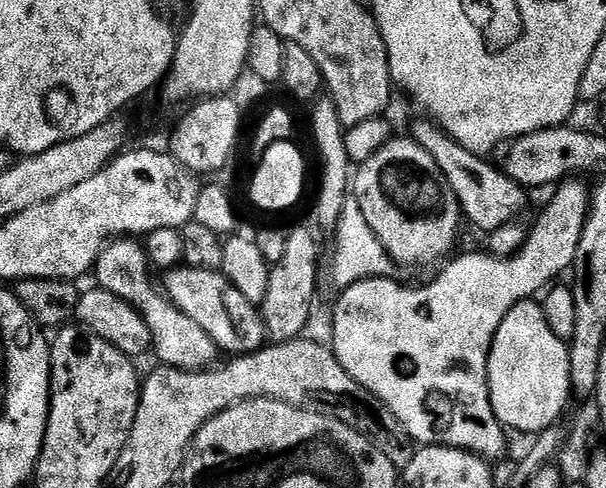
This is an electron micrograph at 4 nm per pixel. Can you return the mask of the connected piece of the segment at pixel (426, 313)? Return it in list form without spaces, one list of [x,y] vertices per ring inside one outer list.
[[[569,178],[553,191],[557,192],[553,194],[552,201],[541,210],[536,225],[531,225],[528,239],[513,256],[501,258],[483,251],[457,255],[448,262],[453,264],[445,263],[444,273],[425,288],[407,288],[404,284],[395,284],[395,279],[377,278],[360,280],[343,289],[345,292],[341,294],[336,313],[332,316],[330,347],[346,374],[386,402],[417,445],[443,444],[445,448],[467,448],[489,462],[496,462],[507,450],[505,429],[492,409],[488,389],[488,355],[498,326],[502,326],[512,307],[543,293],[555,281],[552,280],[555,276],[562,275],[567,268],[569,271],[575,265],[590,203],[589,186],[578,181]]]

